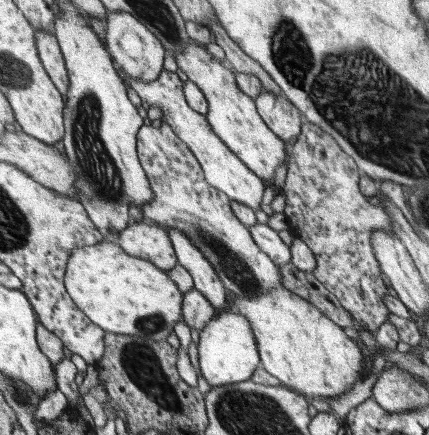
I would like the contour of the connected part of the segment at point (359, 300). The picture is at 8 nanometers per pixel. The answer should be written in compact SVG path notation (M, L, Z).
M304 120L303 133L298 139L296 139L293 153L290 158L285 185L280 190L280 192L284 193L286 196L286 205L283 212L286 216L286 220L291 230L294 230L296 236L303 239L317 256L319 265L314 272L316 278L318 278L318 280L326 286L330 293L333 293L338 299L340 299L342 306L344 306L344 308L353 315L353 318L360 327L374 334L379 325L386 321L386 317L388 317L389 312L388 308L384 304L384 297L387 294L386 286L384 286L381 267L374 256L372 247L372 234L374 230L385 230L386 232L391 232L393 230L391 227L389 213L385 210L385 204L382 203L378 197L367 197L360 194L360 190L358 190L358 163L338 144L337 139L335 139L331 134L328 134L325 130L322 130L321 126L318 126L308 120Z

